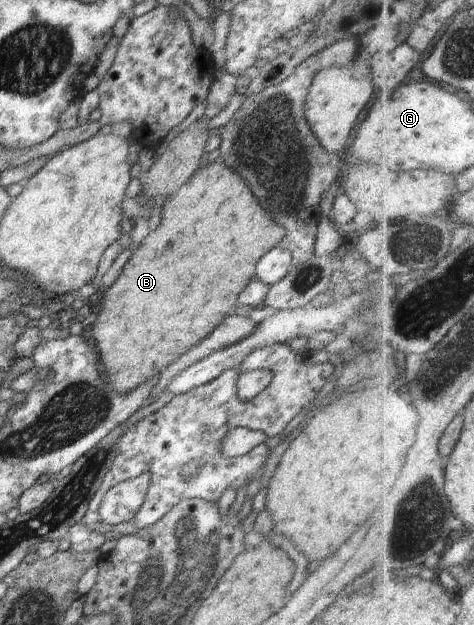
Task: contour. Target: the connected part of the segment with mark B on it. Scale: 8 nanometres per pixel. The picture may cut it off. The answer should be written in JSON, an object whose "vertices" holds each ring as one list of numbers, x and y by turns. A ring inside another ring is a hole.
{"vertices":[[213,162,213,164,206,164,202,170,198,170,191,176,175,194,167,197,165,204,163,204,163,216,161,216,161,226,159,230,155,230,151,236,151,240,143,240,141,246,133,252,133,256,129,258,129,262,123,267,121,276,113,282,113,286,107,290,107,296,105,296,105,302,102,304,103,310,97,318,97,322,93,325,93,341,98,359,103,362,105,366,105,376,108,378,108,382,111,388,119,394,127,394,139,386,143,386,145,382,149,382,151,378,160,376,160,372,169,366,172,362,175,362,181,355,191,350,197,343,201,342,206,336,209,336,211,332,221,324,221,321,227,315,233,313,233,307,238,306,238,296,245,290,245,287,256,276,257,261,269,252,272,248,277,247,285,236,285,228,279,226,271,216,269,212,265,212,265,208,259,206,259,202,255,200,255,196,251,194,249,186,245,184,245,180,235,174,231,168,227,168,225,164,219,164,219,162]]}

